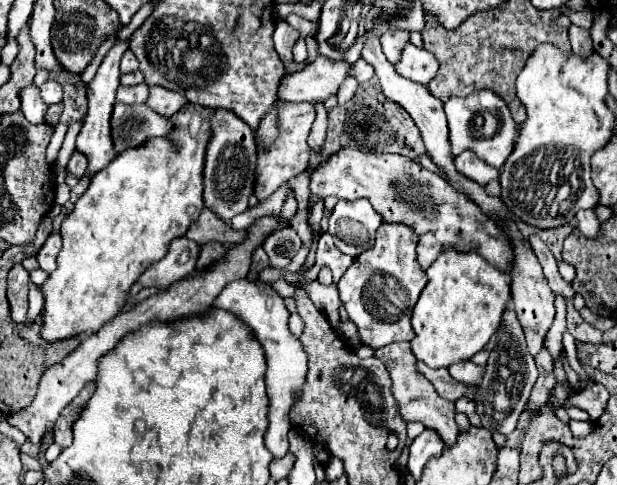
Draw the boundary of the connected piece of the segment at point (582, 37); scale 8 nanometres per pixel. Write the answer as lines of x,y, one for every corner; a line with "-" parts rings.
570,24
568,26
568,34
570,34
570,44
572,44
572,50
582,54
582,56
588,56
588,52
592,52
592,38
590,38
590,30
586,28
580,28
576,24

